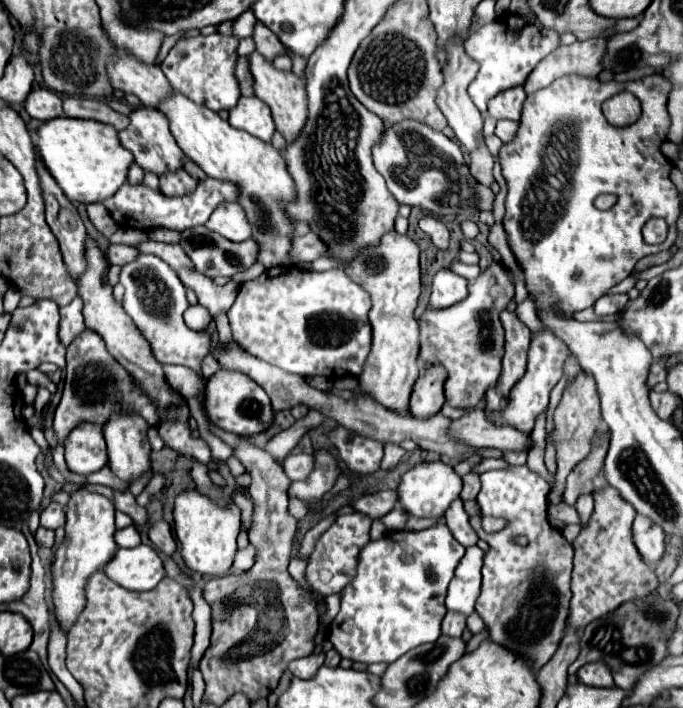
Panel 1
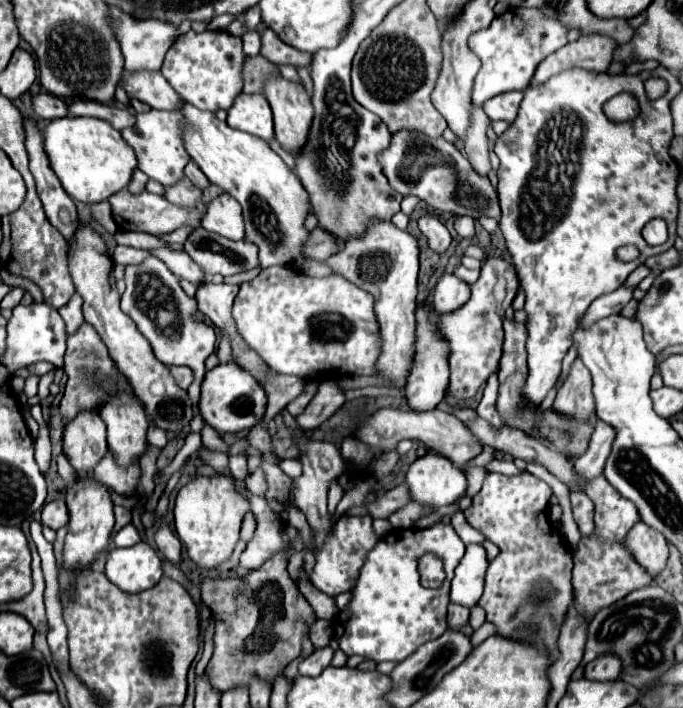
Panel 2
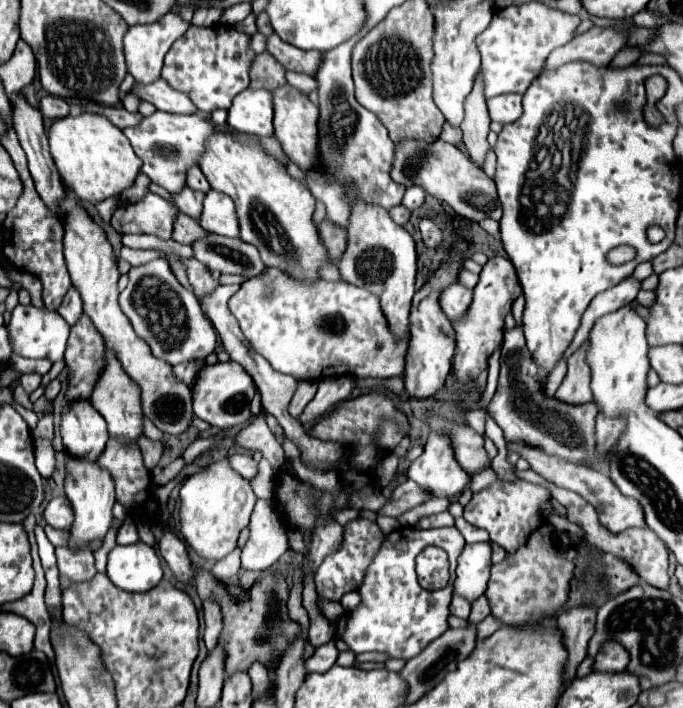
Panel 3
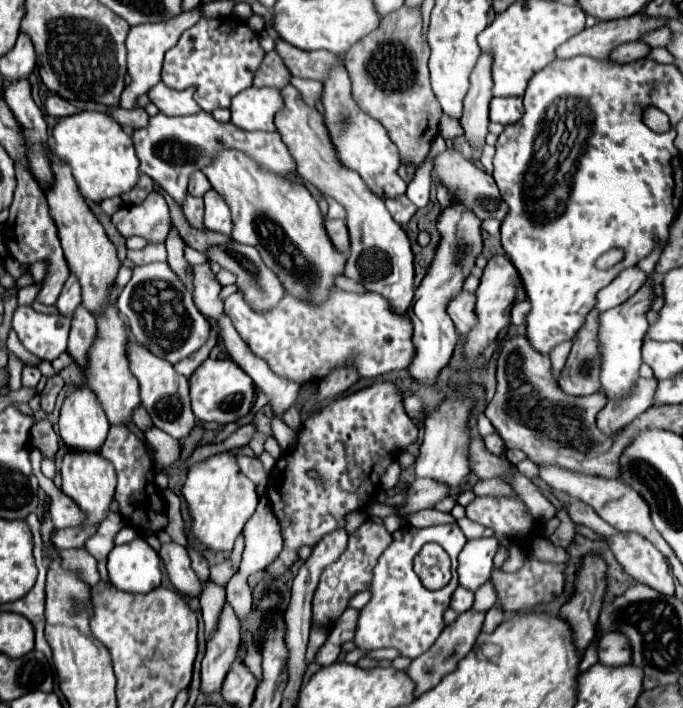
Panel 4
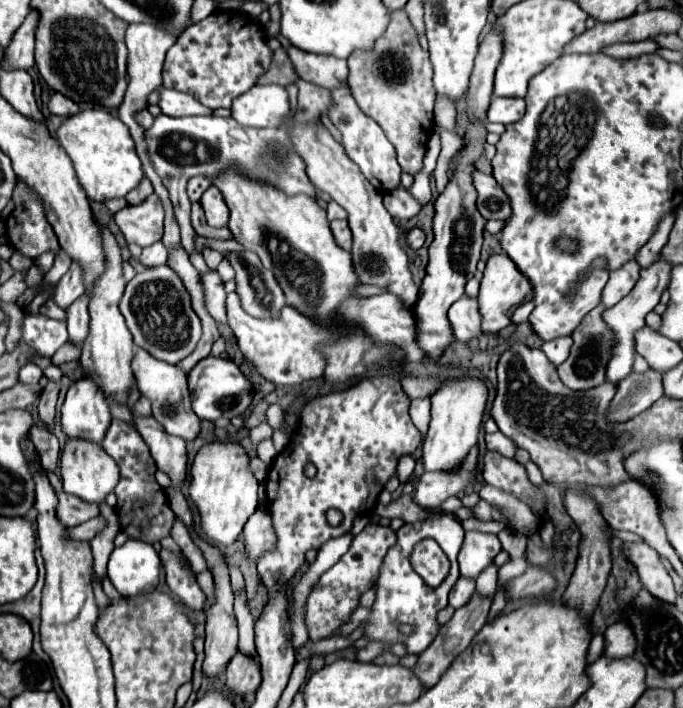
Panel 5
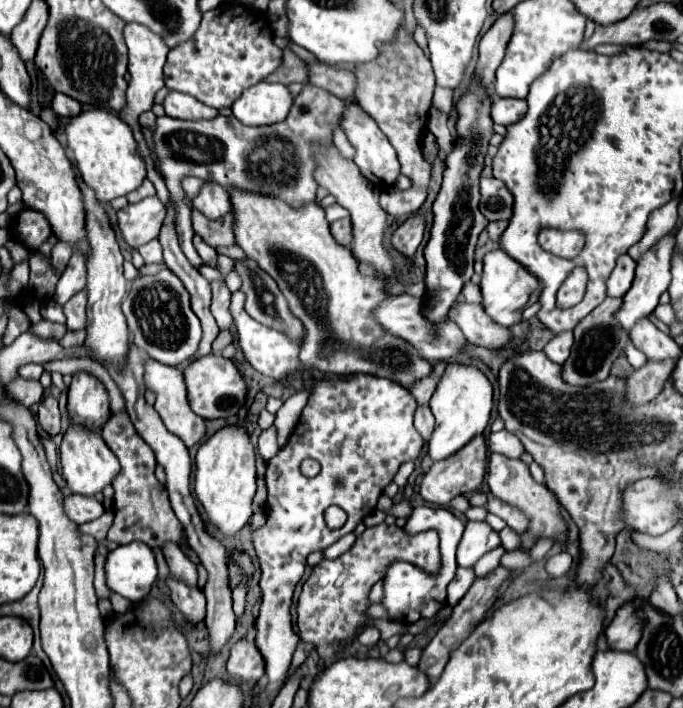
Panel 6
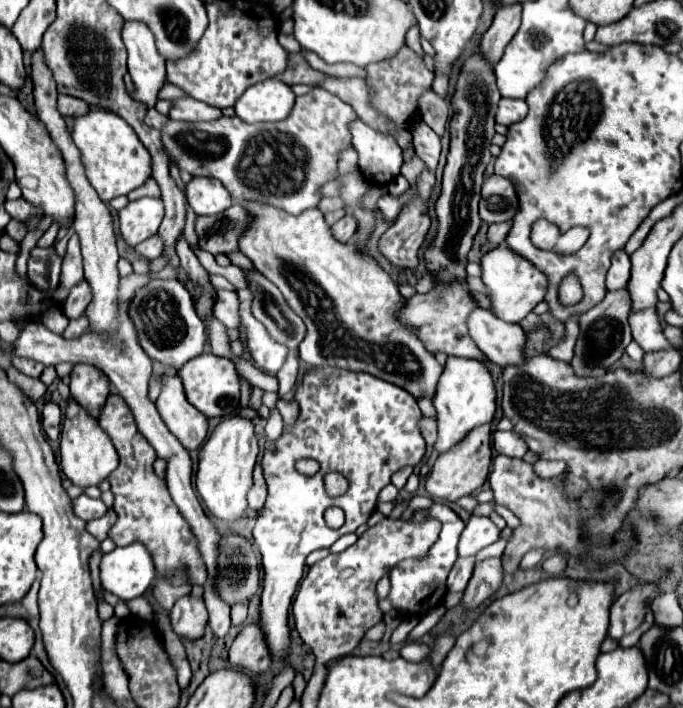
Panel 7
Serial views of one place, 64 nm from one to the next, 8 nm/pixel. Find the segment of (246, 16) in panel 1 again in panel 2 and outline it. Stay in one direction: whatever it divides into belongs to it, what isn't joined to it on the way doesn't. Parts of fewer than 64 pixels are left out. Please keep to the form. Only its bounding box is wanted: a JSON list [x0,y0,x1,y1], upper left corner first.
[240,6,262,30]

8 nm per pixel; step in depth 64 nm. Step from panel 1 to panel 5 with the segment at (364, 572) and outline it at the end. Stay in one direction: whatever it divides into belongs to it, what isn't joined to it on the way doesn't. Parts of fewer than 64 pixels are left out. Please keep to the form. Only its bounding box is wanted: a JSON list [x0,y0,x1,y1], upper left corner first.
[362,512,464,654]

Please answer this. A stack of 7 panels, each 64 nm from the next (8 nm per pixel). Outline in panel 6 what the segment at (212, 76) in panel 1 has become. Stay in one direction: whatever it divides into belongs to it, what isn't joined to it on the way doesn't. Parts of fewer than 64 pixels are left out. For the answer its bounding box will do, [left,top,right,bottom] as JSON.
[164,2,282,108]

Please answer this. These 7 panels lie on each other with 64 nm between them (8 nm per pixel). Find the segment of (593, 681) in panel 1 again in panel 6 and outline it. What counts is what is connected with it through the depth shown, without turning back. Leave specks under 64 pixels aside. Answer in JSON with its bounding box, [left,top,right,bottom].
[604,602,640,652]

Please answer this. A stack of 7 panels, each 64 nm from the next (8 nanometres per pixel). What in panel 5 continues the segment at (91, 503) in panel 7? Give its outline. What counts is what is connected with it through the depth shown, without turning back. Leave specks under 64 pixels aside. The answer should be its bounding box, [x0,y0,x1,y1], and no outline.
[56,492,98,528]

